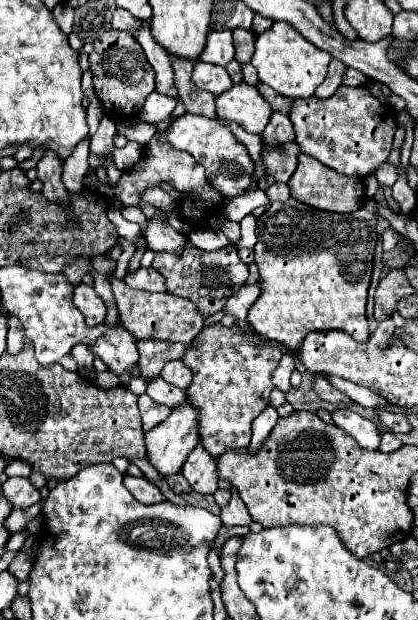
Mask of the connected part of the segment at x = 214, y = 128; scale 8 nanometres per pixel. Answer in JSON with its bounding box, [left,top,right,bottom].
[162,113,254,199]

